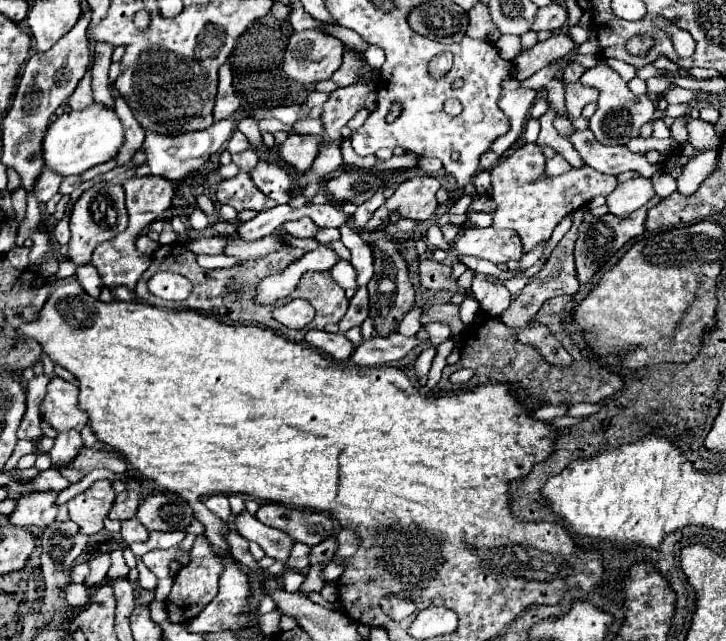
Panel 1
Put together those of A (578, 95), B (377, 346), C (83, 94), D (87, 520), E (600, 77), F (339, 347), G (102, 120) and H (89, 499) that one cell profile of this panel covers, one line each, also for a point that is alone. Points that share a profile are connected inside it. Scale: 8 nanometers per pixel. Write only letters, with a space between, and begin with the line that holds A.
A
B
C
D H
E
F
G

